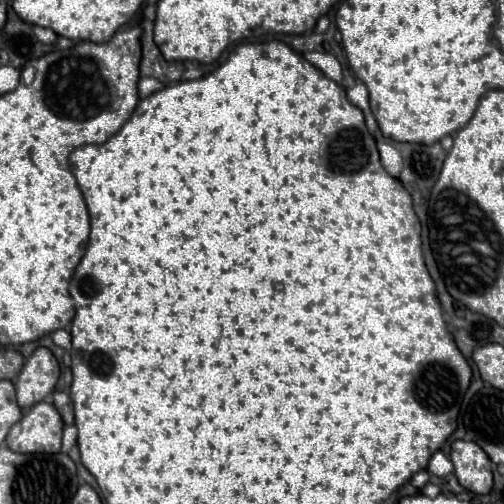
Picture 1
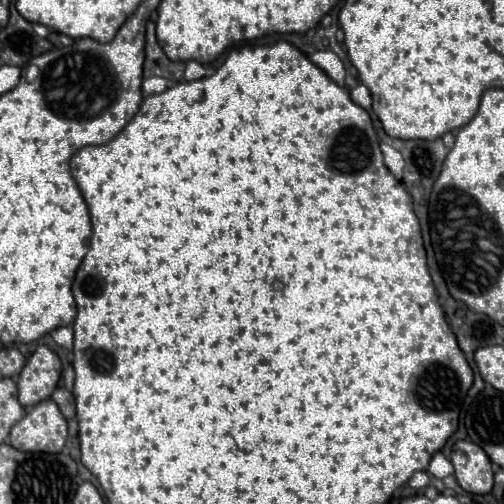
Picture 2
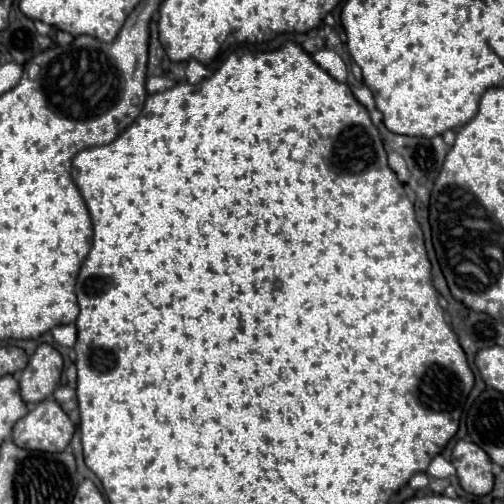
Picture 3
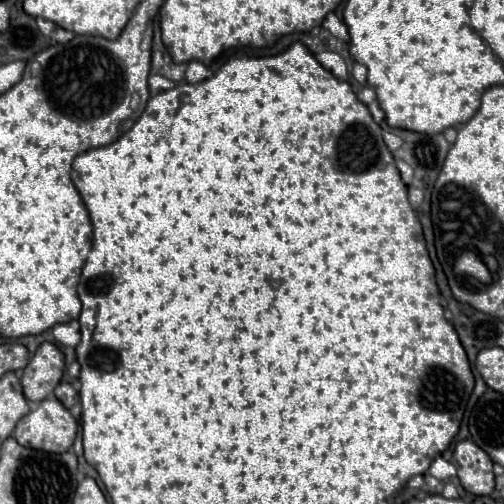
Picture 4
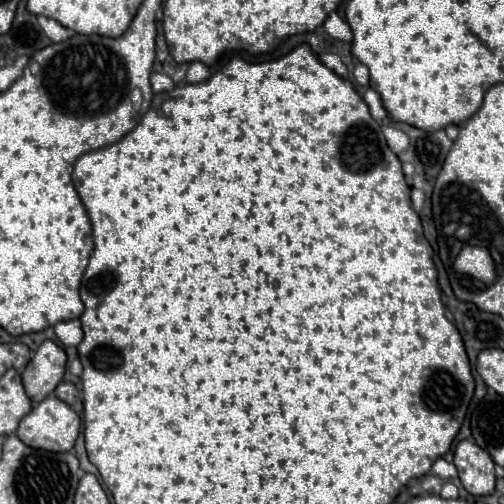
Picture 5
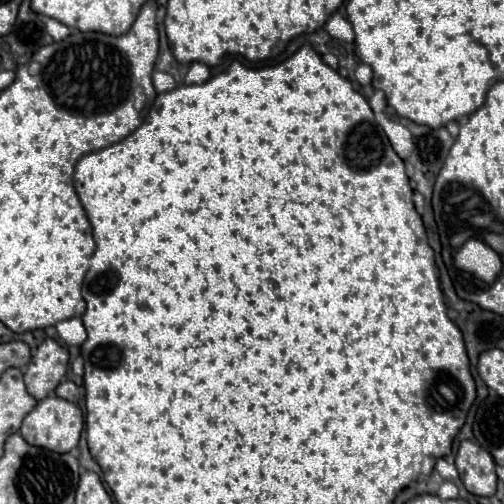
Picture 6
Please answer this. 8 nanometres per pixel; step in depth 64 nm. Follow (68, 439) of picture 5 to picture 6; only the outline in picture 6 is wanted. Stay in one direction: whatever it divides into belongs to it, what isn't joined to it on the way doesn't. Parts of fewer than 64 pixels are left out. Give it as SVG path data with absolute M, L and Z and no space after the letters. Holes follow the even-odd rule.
M48 396L48 398L40 400L36 404L36 408L24 418L20 434L32 446L40 446L40 448L64 454L78 446L82 428L84 428L84 418L82 418L82 410L78 404L68 402L64 398L58 398L58 396Z

